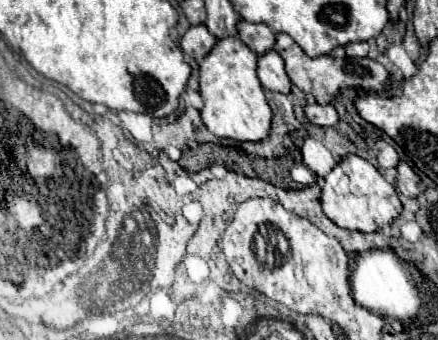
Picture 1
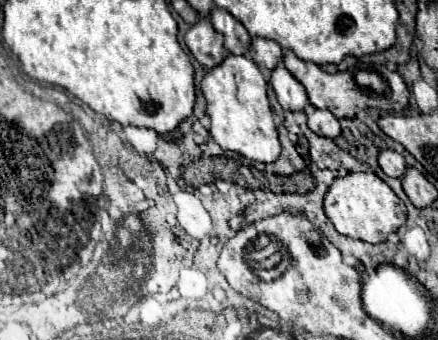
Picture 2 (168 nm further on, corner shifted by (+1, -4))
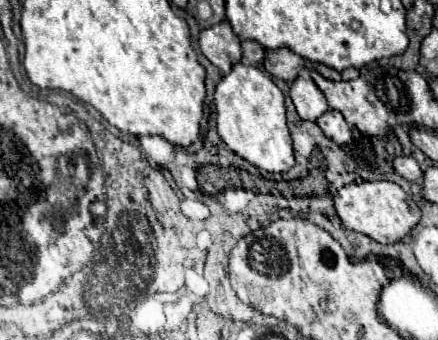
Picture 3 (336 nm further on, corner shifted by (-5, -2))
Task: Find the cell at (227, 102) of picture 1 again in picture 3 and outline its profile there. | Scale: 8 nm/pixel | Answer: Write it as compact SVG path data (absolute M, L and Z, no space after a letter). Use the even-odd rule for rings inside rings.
M244 62L234 64L230 74L218 82L214 104L218 114L216 130L232 152L268 172L286 172L294 166L292 140L284 114L284 94L260 68Z

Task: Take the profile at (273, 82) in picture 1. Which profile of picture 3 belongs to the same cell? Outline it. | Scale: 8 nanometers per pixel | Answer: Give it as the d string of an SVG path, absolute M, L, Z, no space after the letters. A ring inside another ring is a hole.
M298 76L290 84L290 98L302 120L318 120L320 114L324 114L328 110L324 94L314 84L314 80L308 76L306 78Z

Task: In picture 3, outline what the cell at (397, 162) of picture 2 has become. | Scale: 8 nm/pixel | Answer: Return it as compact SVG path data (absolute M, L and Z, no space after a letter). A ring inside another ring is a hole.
M396 156L394 158L394 170L410 182L418 182L418 184L422 182L422 170L420 170L418 162L410 156Z

